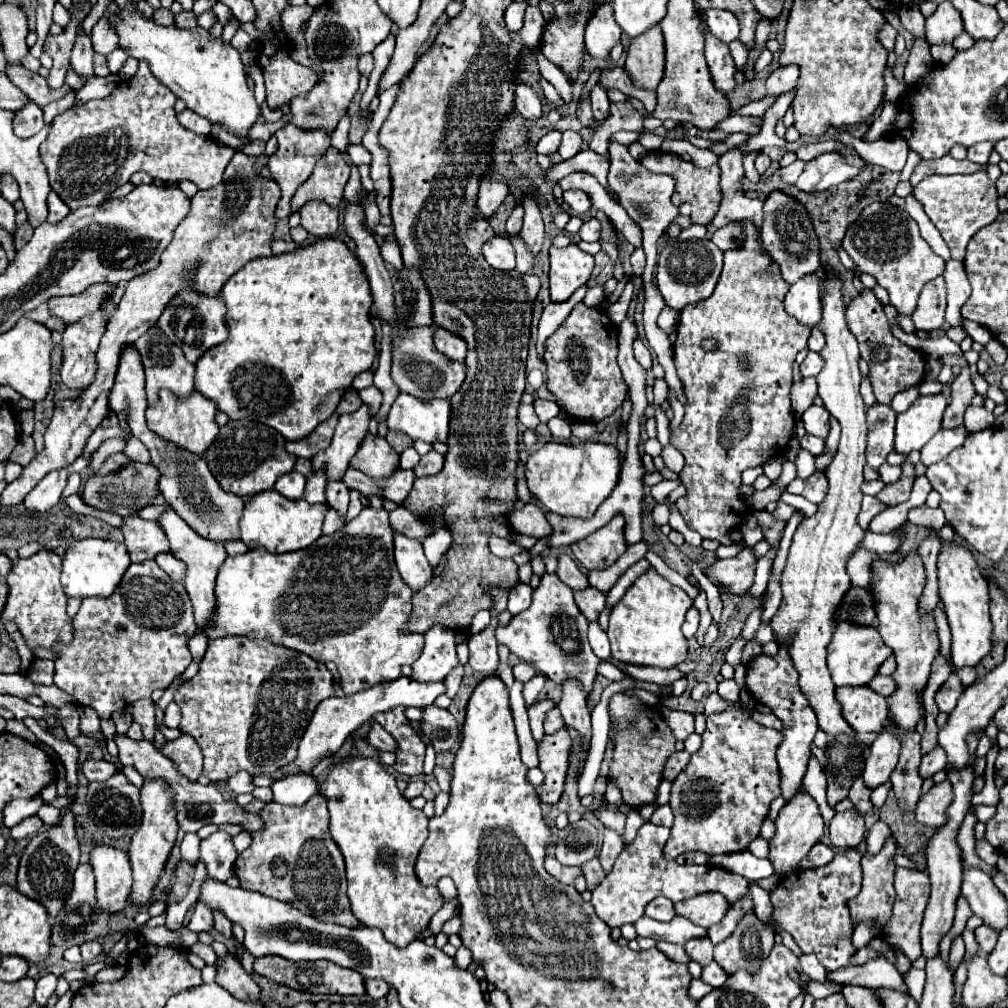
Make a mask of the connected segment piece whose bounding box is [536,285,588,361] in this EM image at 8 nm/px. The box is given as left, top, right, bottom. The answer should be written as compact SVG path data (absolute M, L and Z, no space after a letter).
M582 285L580 289L574 291L574 295L570 299L566 299L564 303L548 303L542 311L542 317L540 317L540 325L538 325L538 343L536 343L536 349L538 349L538 359L544 361L544 341L548 339L548 335L552 335L558 325L568 317L568 313L572 311L572 307L576 303L580 303L584 299L588 291L588 285Z

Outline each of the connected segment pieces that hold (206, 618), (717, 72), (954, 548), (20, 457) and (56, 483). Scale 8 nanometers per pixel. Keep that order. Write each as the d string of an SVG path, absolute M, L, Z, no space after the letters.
M168 509L160 519L158 523L162 525L166 537L170 539L170 551L182 559L186 565L188 565L188 571L186 571L186 577L184 577L184 587L192 599L192 605L194 605L194 619L196 619L196 625L198 625L198 633L206 631L208 625L212 623L214 615L216 615L216 593L214 593L214 587L216 587L216 573L218 573L218 567L224 563L226 559L226 551L222 547L222 543L218 541L210 541L206 537L200 537L184 519L180 519L176 515L176 511Z
M702 23L702 29L706 31L706 59L710 67L710 75L714 81L714 87L722 93L730 93L736 87L734 73L738 71L734 65L734 59L730 55L728 45L718 45L714 37L710 37L710 31Z
M942 541L942 549L938 555L938 585L940 585L940 601L944 603L944 611L948 615L948 623L952 629L952 663L954 667L970 665L974 667L988 651L990 651L990 587L988 581L982 577L972 551L956 541Z
M22 437L22 441L18 441L18 449L14 449L10 459L18 461L20 465L28 465L32 457L34 457L34 441L32 437Z
M78 457L74 463L70 463L64 469L58 471L50 471L44 479L38 481L38 485L26 495L24 499L24 507L28 509L28 513L44 513L50 507L54 507L56 503L60 503L62 499L62 491L68 483L68 477L72 473L80 473L82 469L88 467L88 459Z

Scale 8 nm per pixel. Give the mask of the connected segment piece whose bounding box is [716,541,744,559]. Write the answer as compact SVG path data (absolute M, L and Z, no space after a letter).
M740 541L740 543L732 543L732 545L722 545L722 547L718 547L718 551L716 551L716 557L718 559L726 559L726 557L734 557L740 549L744 547L744 543Z

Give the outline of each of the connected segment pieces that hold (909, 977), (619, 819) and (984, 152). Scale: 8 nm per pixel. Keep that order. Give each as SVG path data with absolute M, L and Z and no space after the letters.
M912 967L912 969L906 973L904 981L906 981L908 989L910 989L910 995L916 999L916 1003L920 1003L920 1001L922 1001L922 987L924 987L924 971Z
M604 805L598 807L596 811L596 817L606 825L606 827L612 827L612 829L618 829L620 833L624 833L624 823L626 823L626 817L622 813L614 813L614 811L608 811Z
M990 141L976 143L976 145L968 147L968 159L970 159L970 161L976 161L976 163L986 165L986 161L988 161L988 157L990 157L992 149L994 149L994 145L992 145Z

